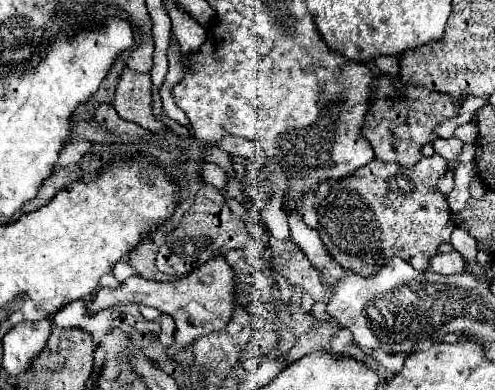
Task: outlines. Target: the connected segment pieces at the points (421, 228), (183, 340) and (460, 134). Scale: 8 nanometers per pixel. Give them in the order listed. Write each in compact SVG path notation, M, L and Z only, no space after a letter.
M434 154L412 168L372 160L362 170L334 182L328 198L318 206L318 234L334 260L366 278L394 256L406 260L414 270L426 272L430 258L438 254L442 242L450 242L454 230L448 202L436 188L444 172L446 160Z
M216 256L210 262L204 262L198 270L192 270L190 274L176 278L174 282L152 282L140 276L130 276L124 284L116 288L100 286L98 292L94 294L94 300L88 304L88 312L100 312L100 310L108 310L114 306L126 306L126 304L144 304L144 306L152 306L152 308L158 308L160 312L174 316L176 338L174 338L174 344L168 348L168 358L174 360L174 356L180 350L184 350L188 344L192 344L196 338L222 330L228 324L232 316L234 290L236 286L234 286L232 268L226 264L222 256Z
M464 124L464 126L458 126L456 132L454 132L456 138L460 138L462 142L466 144L474 144L476 136L478 136L478 126L476 124Z

